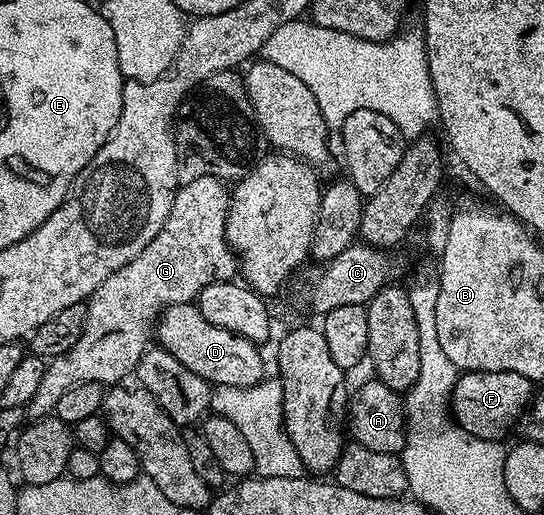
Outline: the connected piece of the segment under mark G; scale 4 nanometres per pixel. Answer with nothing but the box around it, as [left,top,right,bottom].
[27,176,235,417]

